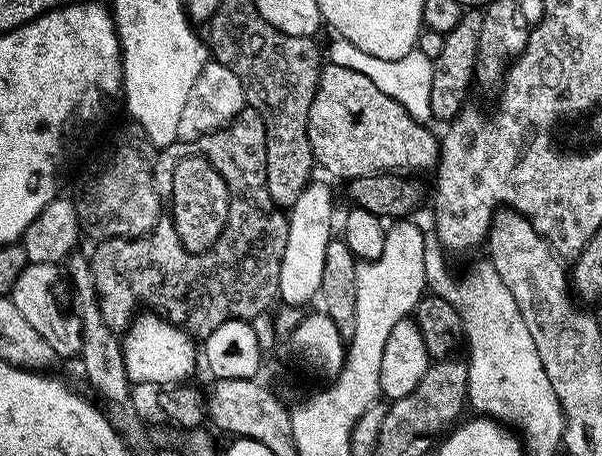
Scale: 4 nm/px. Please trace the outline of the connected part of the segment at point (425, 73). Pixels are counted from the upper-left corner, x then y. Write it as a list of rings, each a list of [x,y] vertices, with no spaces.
[[[339,37],[333,38],[333,43],[326,51],[329,62],[340,65],[346,69],[353,69],[354,72],[363,73],[373,81],[374,85],[381,89],[385,95],[393,97],[399,104],[402,104],[407,112],[419,123],[429,124],[432,118],[430,109],[431,82],[433,81],[434,61],[419,49],[411,51],[402,58],[394,61],[386,61],[384,58],[373,57],[358,49],[356,45]]]

